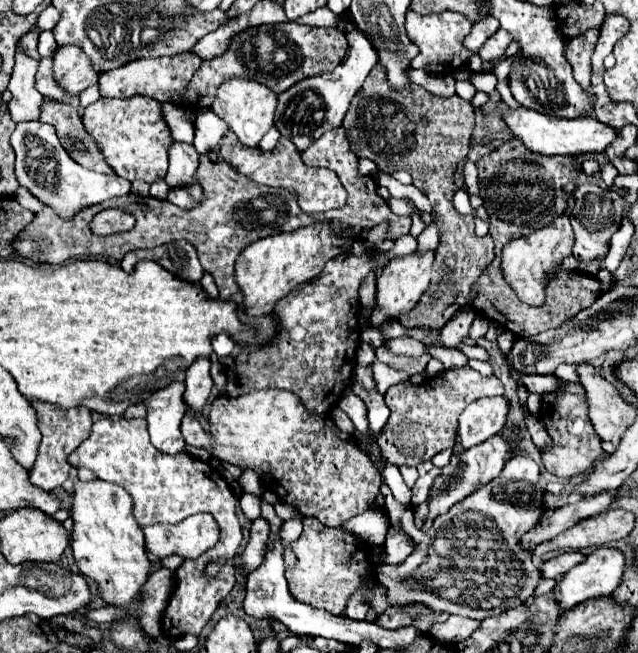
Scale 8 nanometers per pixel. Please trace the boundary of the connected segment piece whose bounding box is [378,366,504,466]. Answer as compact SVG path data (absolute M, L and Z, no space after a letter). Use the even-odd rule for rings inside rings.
M470 366L458 370L444 370L442 374L428 378L422 386L396 384L384 394L388 408L392 410L388 426L378 436L378 446L384 458L394 466L420 466L432 460L434 454L452 448L454 426L458 424L458 414L474 400L484 396L502 396L502 382L492 376L482 376Z

